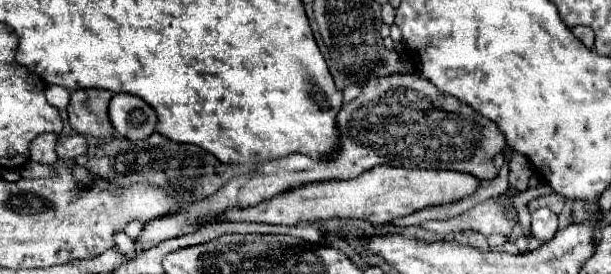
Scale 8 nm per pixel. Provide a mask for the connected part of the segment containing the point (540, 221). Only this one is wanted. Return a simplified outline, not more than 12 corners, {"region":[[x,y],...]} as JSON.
{"region":[[531,212],[531,234],[547,242],[557,234],[557,214]]}

